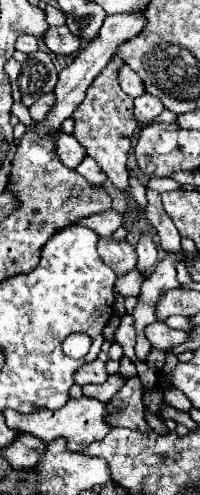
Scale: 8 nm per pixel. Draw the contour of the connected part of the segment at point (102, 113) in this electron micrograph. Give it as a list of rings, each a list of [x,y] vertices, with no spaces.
[[[114,56],[108,66],[94,78],[92,86],[88,88],[86,92],[86,98],[80,102],[80,106],[76,108],[76,112],[72,114],[74,118],[74,138],[80,142],[80,146],[86,150],[88,156],[92,156],[100,168],[108,174],[108,178],[112,180],[112,184],[120,190],[124,190],[126,194],[126,188],[128,188],[128,170],[126,170],[126,160],[128,160],[128,150],[132,146],[132,136],[134,136],[134,130],[138,128],[138,122],[134,118],[134,112],[132,112],[132,106],[134,106],[134,98],[130,98],[128,94],[122,92],[120,88],[120,82],[116,80],[116,72],[124,66],[124,60],[120,56]]]

